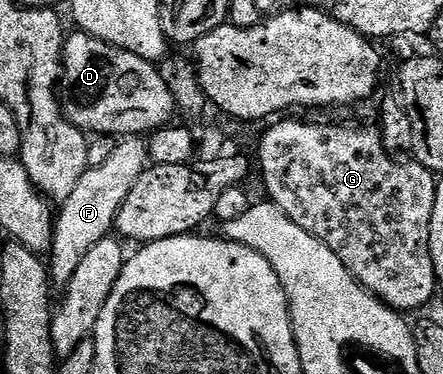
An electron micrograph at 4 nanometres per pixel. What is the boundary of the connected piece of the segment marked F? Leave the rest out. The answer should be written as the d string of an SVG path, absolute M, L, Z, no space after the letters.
M125 137L116 144L103 165L88 167L83 177L79 177L71 197L60 203L55 215L53 241L47 253L49 278L54 288L64 289L74 276L75 269L82 264L83 257L86 257L99 241L110 238L119 209L127 199L127 193L131 193L131 185L135 185L149 162L146 140L141 137Z

